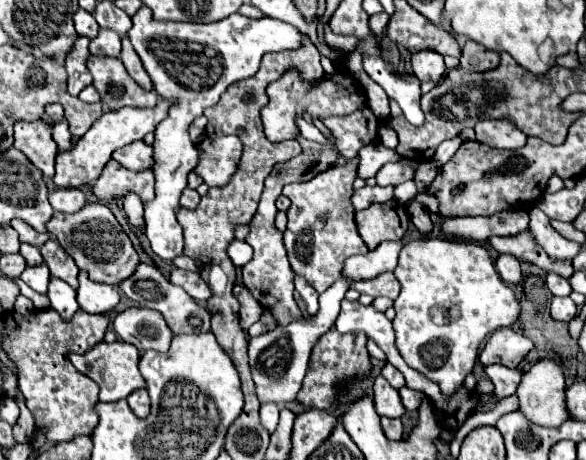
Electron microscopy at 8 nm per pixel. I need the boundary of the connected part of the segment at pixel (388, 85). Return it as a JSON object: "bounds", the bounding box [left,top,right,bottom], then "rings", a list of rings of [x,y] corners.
{"bounds":[362,54,424,126],"rings":[[[362,54],[362,66],[364,72],[400,104],[408,122],[412,122],[414,126],[420,126],[420,122],[424,122],[424,114],[420,108],[420,80],[414,74],[396,72],[392,64],[382,56]]]}

